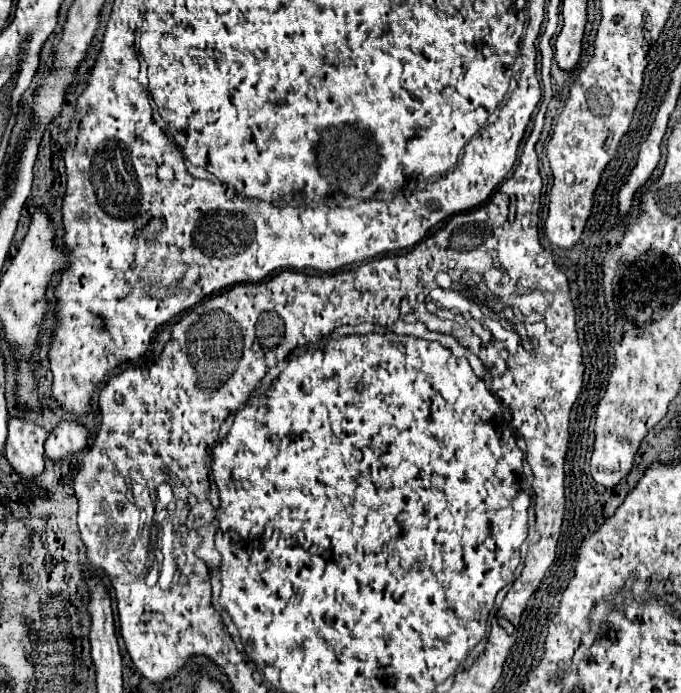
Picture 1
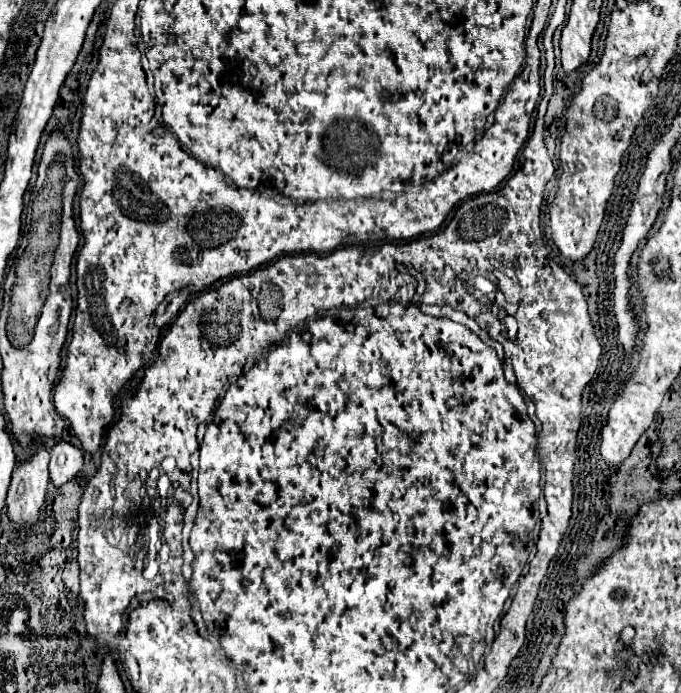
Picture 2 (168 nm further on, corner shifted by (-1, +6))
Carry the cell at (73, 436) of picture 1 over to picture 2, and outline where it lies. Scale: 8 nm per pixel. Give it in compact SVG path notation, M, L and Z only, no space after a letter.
M58 442L50 450L50 480L56 488L68 484L82 472L82 450L72 446L70 442Z

